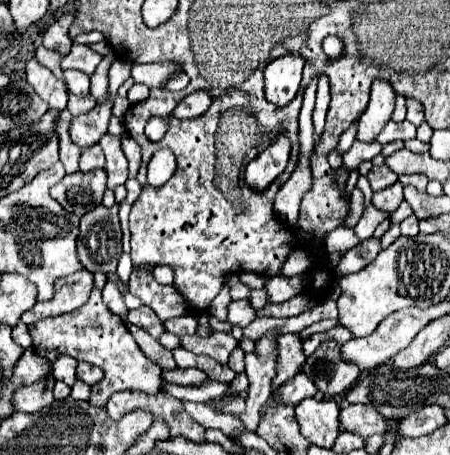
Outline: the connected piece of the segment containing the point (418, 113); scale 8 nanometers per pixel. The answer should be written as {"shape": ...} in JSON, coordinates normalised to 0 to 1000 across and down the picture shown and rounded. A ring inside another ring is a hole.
{"shape":[[[907,218],[907,226],[924,226],[924,231],[911,231],[907,235],[907,266],[924,266],[924,275],[938,275],[942,270],[942,240],[938,231],[929,231],[929,222],[920,218]]]}

